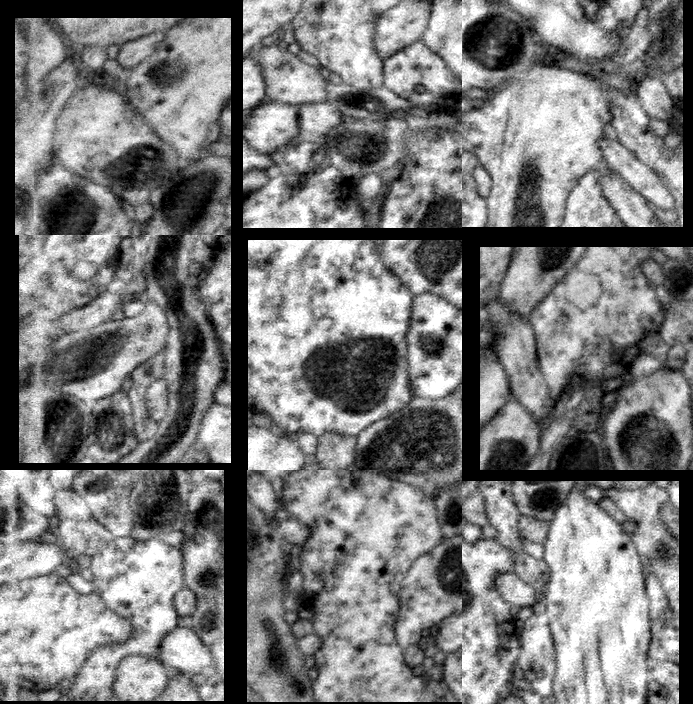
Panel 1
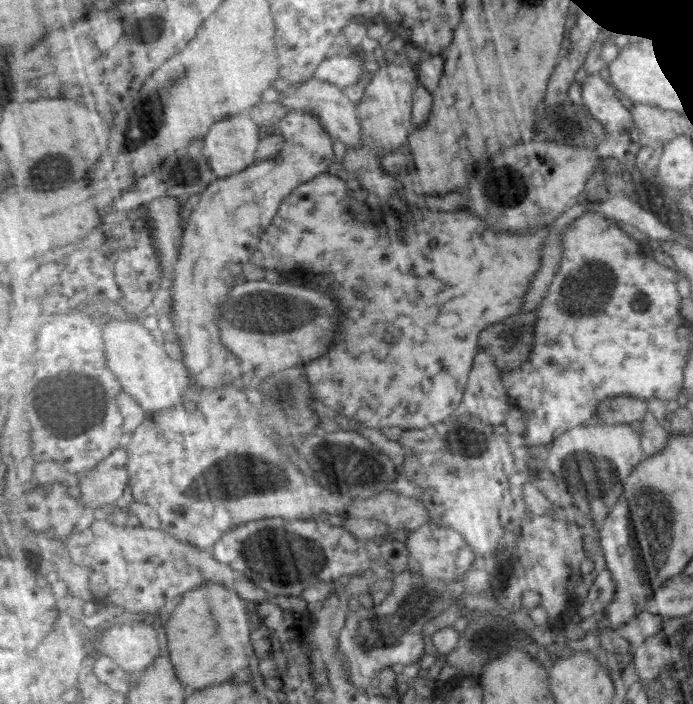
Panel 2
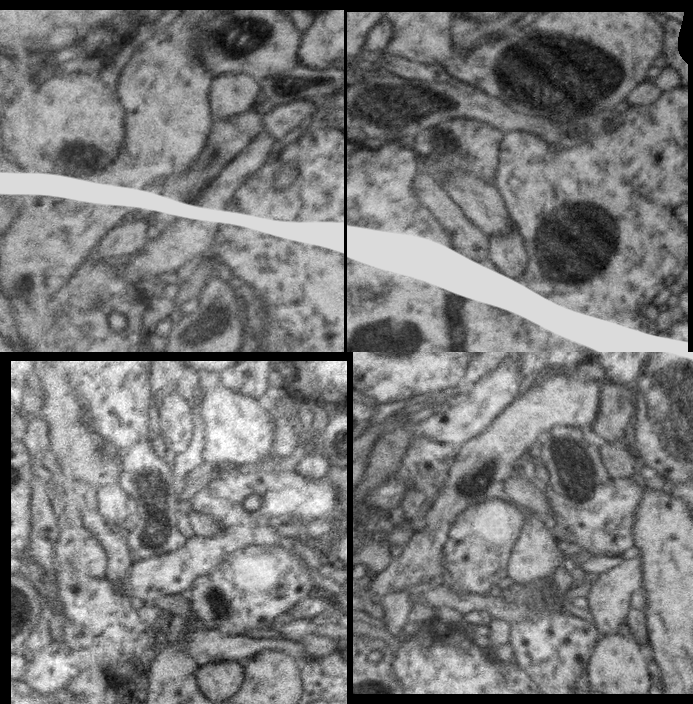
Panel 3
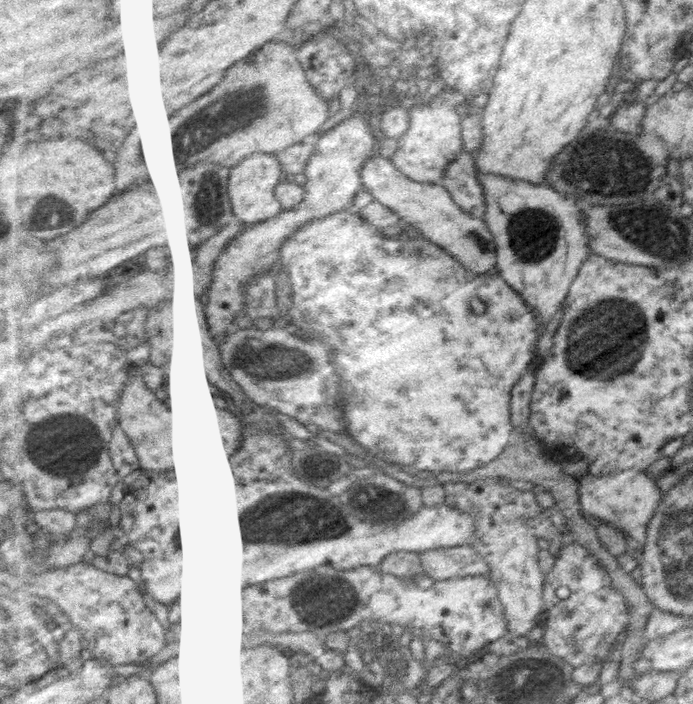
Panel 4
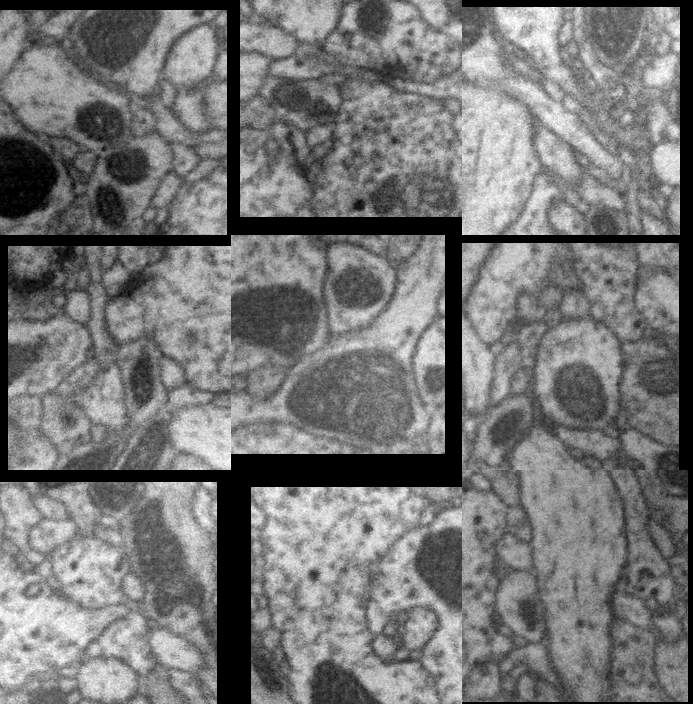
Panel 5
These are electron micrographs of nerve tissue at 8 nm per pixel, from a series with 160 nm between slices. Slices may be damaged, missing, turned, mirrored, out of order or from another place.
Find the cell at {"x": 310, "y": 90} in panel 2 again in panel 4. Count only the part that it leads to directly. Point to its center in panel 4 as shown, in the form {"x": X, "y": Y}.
{"x": 430, "y": 209}

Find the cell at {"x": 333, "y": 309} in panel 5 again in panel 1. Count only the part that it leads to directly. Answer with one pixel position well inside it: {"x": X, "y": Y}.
{"x": 442, "y": 339}

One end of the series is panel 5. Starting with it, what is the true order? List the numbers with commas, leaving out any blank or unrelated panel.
5, 1, 3, 4, 2

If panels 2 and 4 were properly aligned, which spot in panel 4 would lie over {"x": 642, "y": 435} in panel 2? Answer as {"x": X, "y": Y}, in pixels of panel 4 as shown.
{"x": 684, "y": 481}

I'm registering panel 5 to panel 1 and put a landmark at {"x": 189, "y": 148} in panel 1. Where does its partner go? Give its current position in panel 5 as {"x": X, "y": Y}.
{"x": 133, "y": 110}

